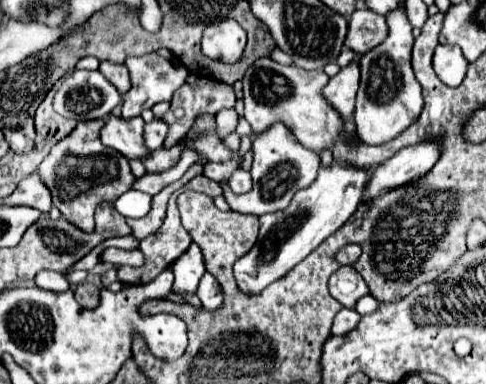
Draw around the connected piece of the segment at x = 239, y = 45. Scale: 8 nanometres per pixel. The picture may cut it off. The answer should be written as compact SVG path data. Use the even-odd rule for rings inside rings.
M225 19L221 23L209 25L203 33L203 55L233 65L243 57L247 43L247 33L243 27L233 21Z

